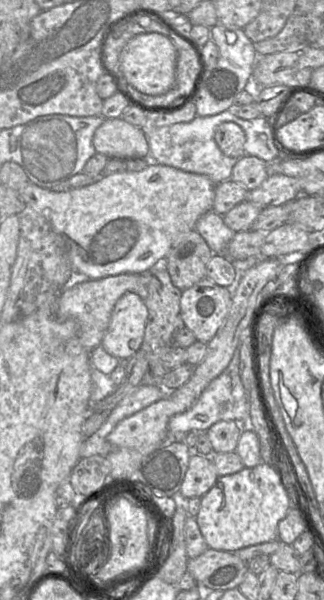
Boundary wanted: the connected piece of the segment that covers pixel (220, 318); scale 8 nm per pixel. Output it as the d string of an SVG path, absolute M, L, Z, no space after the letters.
M205 277L191 288L182 292L180 310L184 325L193 332L197 341L207 344L223 325L231 303L232 297L229 289L219 286Z

